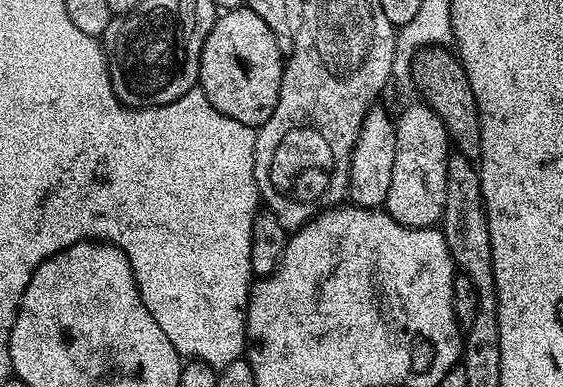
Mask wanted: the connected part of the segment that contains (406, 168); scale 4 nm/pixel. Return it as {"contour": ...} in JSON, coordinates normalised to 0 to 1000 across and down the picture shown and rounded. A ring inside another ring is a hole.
{"contour":[[[739,261],[728,276],[719,279],[712,300],[703,300],[702,326],[702,429],[694,437],[694,488],[687,496],[687,519],[684,522],[682,543],[691,548],[702,571],[709,571],[709,581],[723,581],[725,587],[776,587],[783,574],[783,553],[790,537],[790,512],[794,509],[794,416],[801,398],[801,362],[794,333],[787,323],[787,313],[780,313],[780,302],[762,276],[755,274],[753,264]]]}

